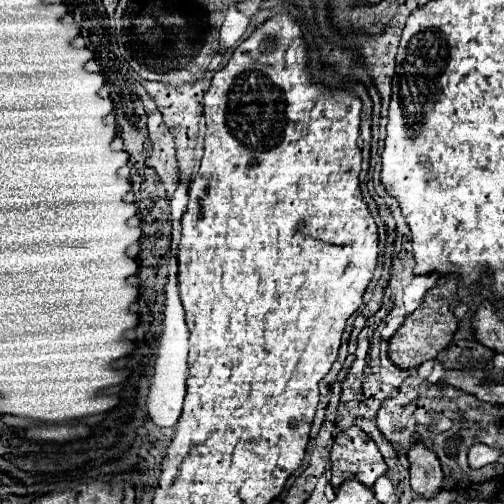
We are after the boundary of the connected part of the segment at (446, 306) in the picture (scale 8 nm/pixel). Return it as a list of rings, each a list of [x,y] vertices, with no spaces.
[[[448,276],[442,284],[430,288],[422,304],[410,316],[406,316],[404,324],[390,338],[390,348],[388,348],[388,356],[398,368],[418,368],[426,360],[436,360],[448,348],[458,328],[458,318],[454,314],[458,306],[456,290],[458,290],[458,280],[454,276]]]

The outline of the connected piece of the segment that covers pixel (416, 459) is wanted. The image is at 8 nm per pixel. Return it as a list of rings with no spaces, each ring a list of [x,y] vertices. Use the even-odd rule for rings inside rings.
[[[414,442],[408,450],[408,462],[410,462],[410,486],[416,494],[432,496],[440,492],[442,484],[442,468],[438,462],[438,456],[428,450],[422,442]]]

